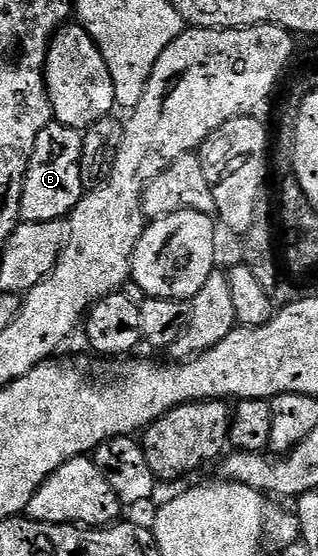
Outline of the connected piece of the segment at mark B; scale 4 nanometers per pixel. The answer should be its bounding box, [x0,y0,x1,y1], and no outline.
[20,120,84,223]

